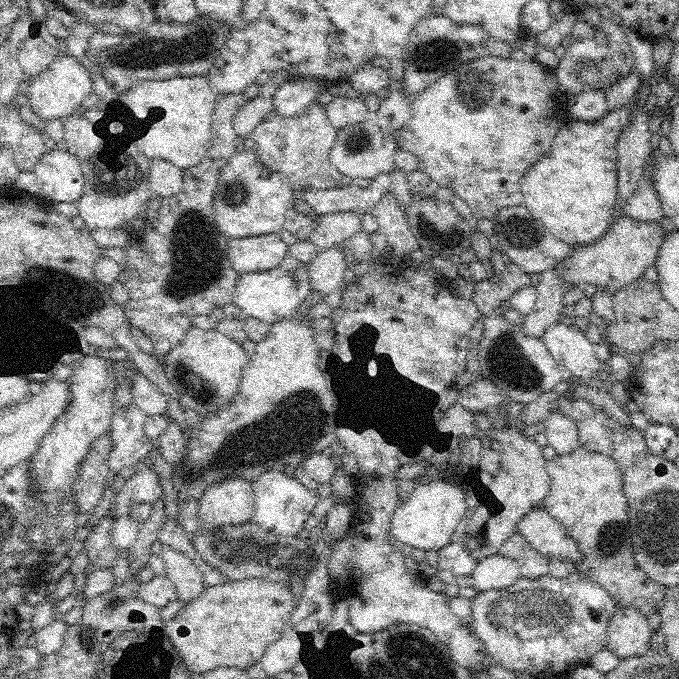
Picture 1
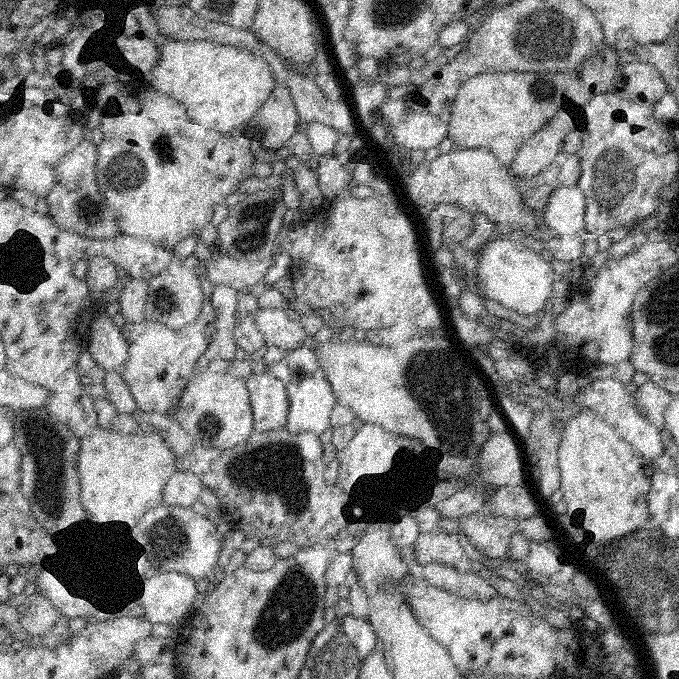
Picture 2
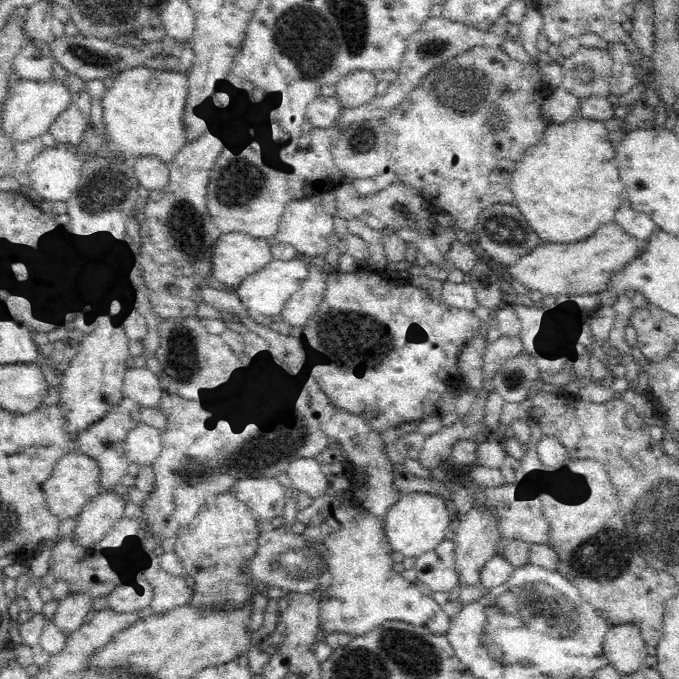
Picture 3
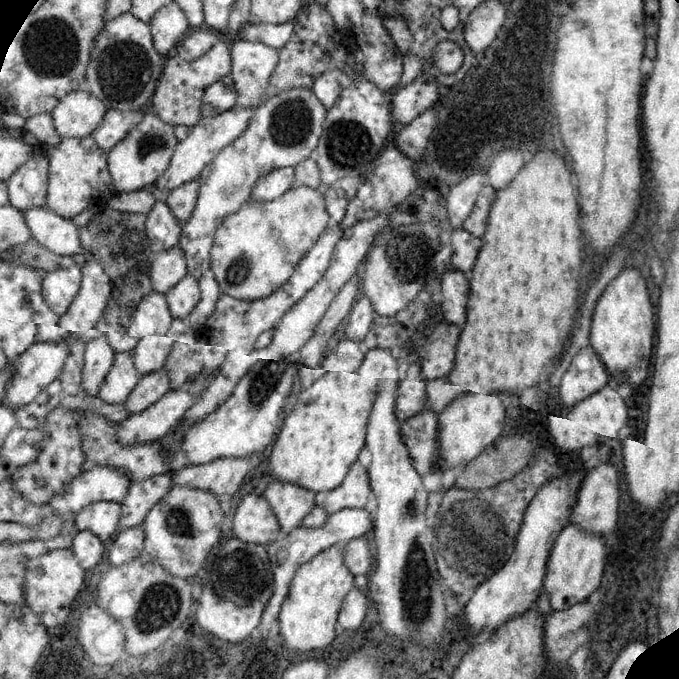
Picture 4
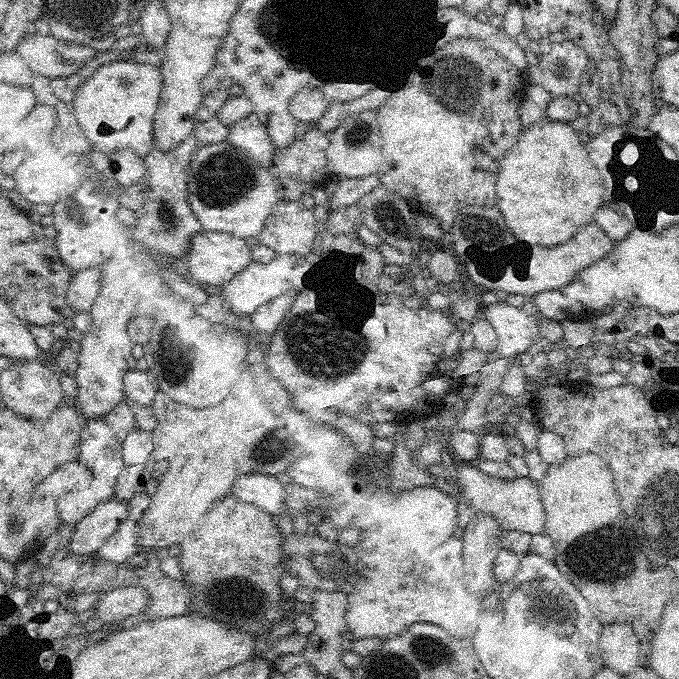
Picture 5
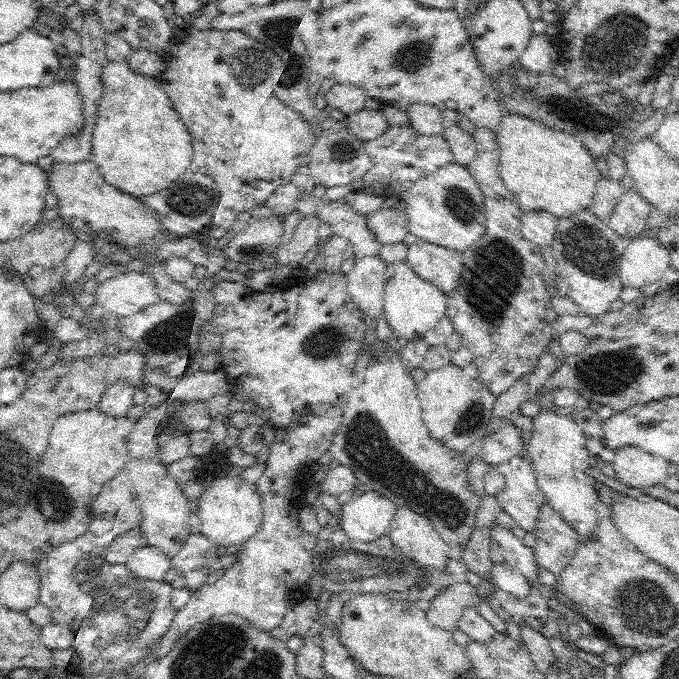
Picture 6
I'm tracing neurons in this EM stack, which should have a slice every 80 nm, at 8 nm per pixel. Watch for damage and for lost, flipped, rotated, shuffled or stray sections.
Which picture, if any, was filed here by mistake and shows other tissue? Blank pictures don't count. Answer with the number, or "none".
4

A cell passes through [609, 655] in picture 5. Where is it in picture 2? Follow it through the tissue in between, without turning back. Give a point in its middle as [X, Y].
[638, 81]

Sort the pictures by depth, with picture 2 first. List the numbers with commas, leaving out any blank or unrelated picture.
2, 1, 6, 3, 5

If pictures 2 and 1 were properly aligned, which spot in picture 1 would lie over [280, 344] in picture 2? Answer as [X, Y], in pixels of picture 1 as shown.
[321, 258]

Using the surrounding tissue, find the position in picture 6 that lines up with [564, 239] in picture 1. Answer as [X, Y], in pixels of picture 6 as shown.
[138, 192]

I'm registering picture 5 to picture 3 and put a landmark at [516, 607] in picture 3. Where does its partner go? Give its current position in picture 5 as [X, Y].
[524, 603]

